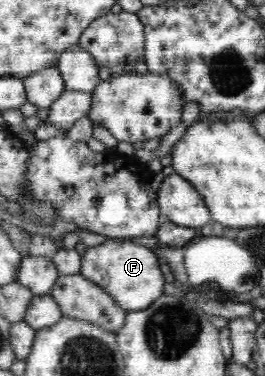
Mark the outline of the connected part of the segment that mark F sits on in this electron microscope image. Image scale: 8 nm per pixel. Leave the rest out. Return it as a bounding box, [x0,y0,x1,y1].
[80,239,165,312]

